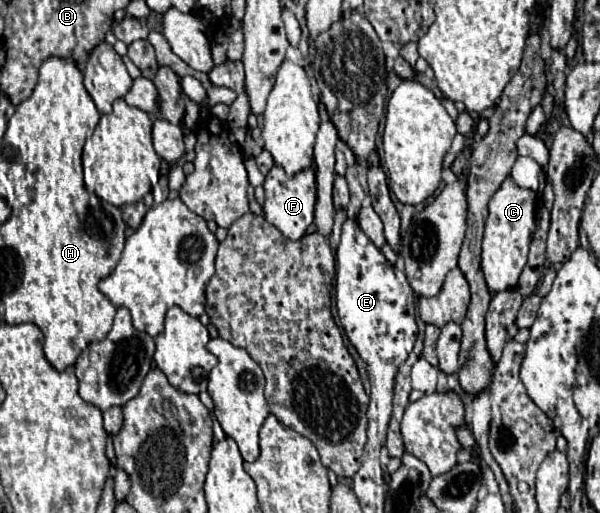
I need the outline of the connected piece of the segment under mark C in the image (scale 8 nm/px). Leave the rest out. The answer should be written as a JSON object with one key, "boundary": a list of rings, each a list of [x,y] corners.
{"boundary":[[[510,175],[492,195],[488,203],[490,213],[486,219],[482,241],[482,271],[490,293],[516,287],[520,273],[528,261],[530,243],[534,239],[532,235],[536,231],[536,205],[538,205],[538,193],[518,187]]]}

